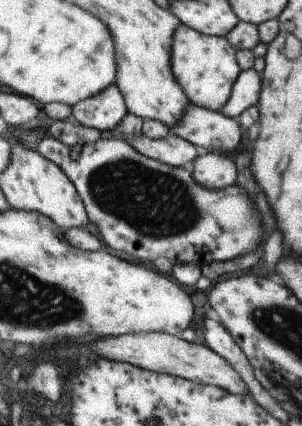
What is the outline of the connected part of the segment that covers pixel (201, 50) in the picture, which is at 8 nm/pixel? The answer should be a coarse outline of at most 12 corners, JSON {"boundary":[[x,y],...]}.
{"boundary":[[182,24],[170,71],[186,99],[220,109],[240,73],[235,47]]}

